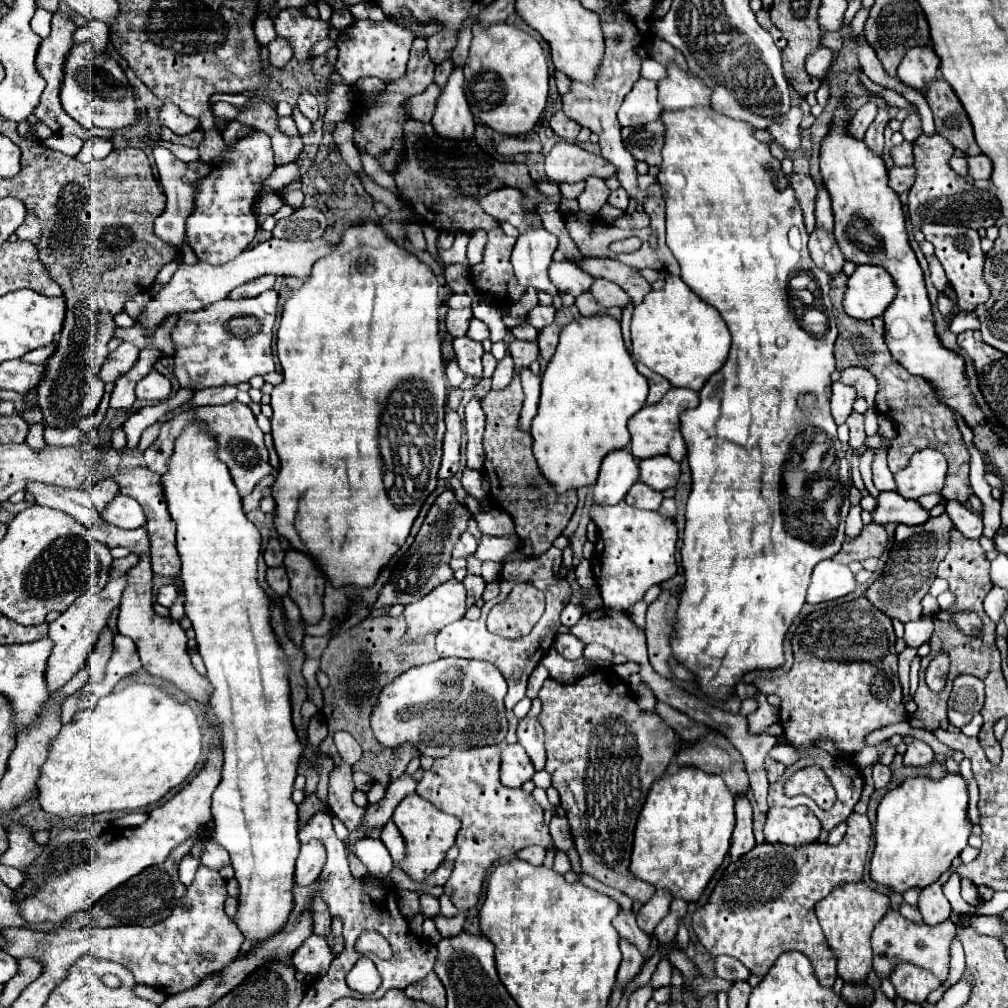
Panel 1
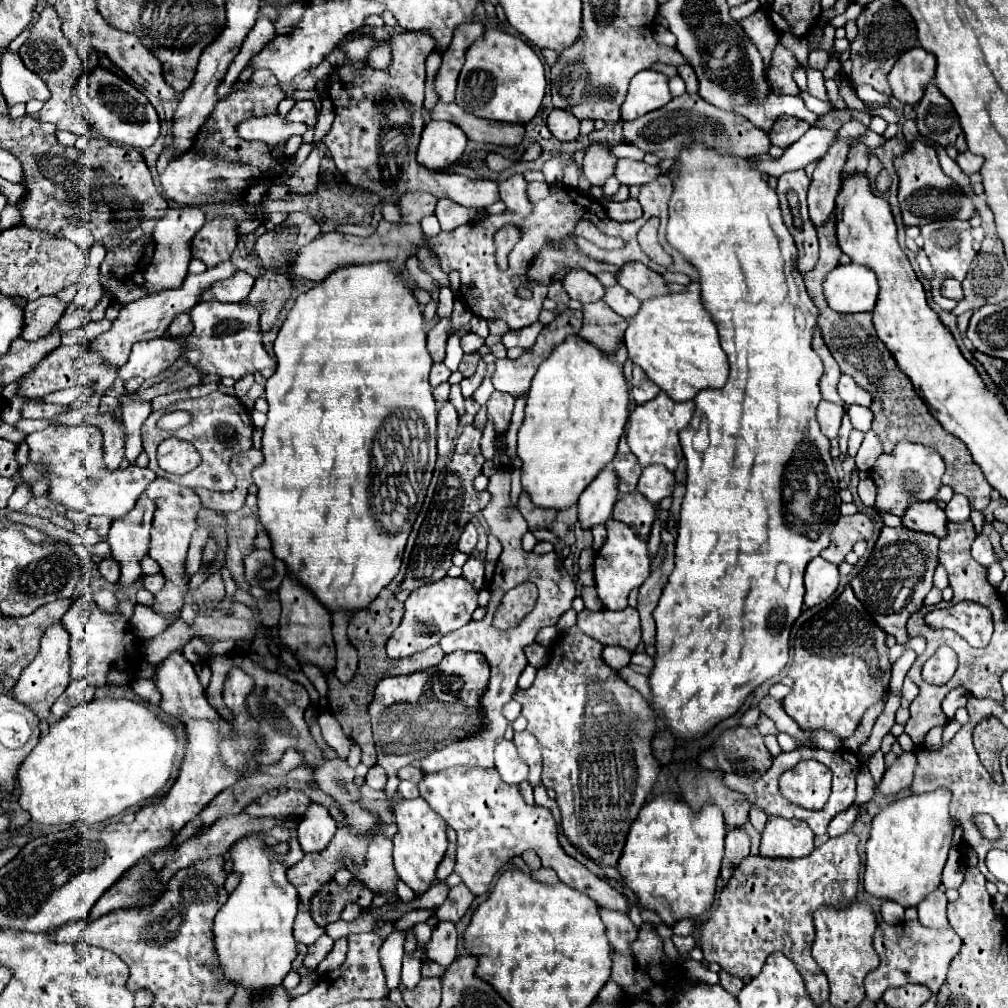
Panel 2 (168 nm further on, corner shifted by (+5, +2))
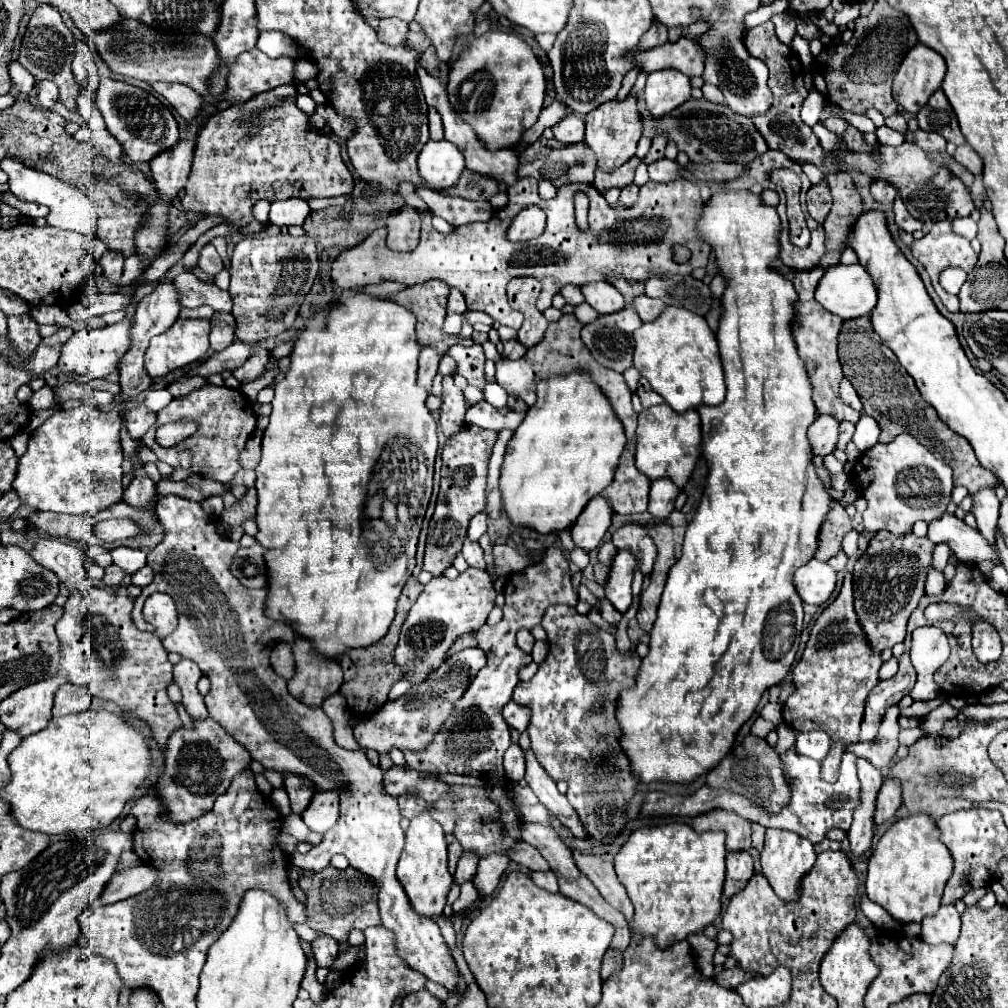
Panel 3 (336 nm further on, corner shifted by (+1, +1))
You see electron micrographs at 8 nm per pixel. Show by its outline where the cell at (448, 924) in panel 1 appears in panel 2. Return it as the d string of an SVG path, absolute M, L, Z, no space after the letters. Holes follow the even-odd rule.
M458 884L458 886L450 888L446 902L436 910L438 922L448 920L448 922L458 924L458 920L468 912L472 900L474 900L474 896L472 896L472 892L464 884Z

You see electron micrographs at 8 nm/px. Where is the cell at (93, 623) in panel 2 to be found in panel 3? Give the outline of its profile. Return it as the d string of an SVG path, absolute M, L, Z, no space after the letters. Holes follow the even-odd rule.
M46 537L36 543L32 557L58 575L68 587L68 599L64 603L64 615L56 623L60 641L60 669L66 681L72 685L84 685L92 697L114 701L124 713L136 715L146 721L156 745L164 751L170 735L182 727L176 705L170 701L166 687L172 683L172 663L162 647L162 639L178 625L178 613L174 601L164 593L154 593L146 599L144 609L154 617L154 633L138 631L130 621L132 599L120 593L108 593L92 587L92 579L86 575L86 553L64 543L62 539Z

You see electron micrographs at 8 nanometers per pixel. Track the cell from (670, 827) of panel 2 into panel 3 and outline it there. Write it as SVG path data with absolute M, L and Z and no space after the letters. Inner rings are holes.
M684 823L636 829L614 857L618 881L634 905L632 941L654 937L658 949L668 949L712 925L722 911L724 859L724 833L696 833Z

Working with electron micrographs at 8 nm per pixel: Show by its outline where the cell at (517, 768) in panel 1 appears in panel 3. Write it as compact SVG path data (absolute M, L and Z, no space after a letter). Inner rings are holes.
M512 743L510 749L504 753L504 769L506 769L506 779L508 781L524 779L526 761L524 761L524 751L520 749L518 743Z

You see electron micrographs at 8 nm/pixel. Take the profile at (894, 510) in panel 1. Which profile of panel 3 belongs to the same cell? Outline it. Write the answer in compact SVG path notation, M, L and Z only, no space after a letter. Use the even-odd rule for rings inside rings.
M944 513L940 521L932 521L928 525L928 539L932 543L946 543L962 563L978 565L980 561L992 561L998 565L996 549L980 535L980 531L968 527L956 515Z

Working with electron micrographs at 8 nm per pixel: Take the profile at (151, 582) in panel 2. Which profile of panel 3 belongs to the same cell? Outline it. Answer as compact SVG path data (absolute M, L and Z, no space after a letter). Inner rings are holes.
M144 565L142 569L138 569L136 573L130 575L132 577L132 583L138 585L138 587L146 587L152 583L152 569L148 565Z

